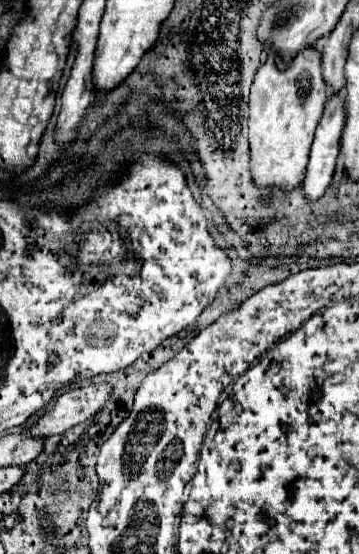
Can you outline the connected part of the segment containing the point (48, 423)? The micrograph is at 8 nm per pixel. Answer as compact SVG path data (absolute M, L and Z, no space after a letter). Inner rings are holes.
M108 383L100 385L84 385L74 387L56 397L52 409L44 411L42 417L38 417L36 423L30 425L26 431L32 437L52 437L52 435L64 435L70 427L86 421L94 413L100 411L100 407L108 401L112 387Z

